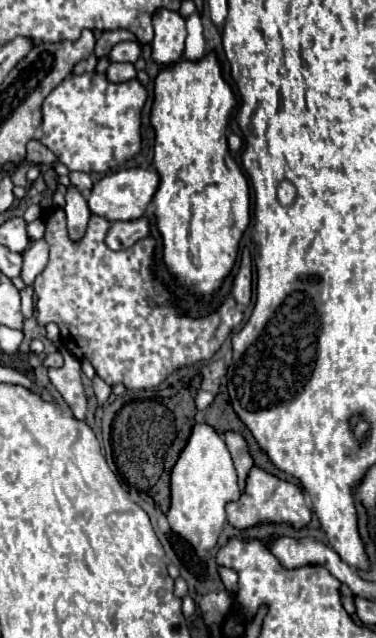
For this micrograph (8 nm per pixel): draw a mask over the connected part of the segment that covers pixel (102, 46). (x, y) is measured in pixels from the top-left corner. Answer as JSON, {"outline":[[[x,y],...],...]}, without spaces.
{"outline":[[[116,29],[116,31],[104,31],[102,37],[96,41],[96,49],[94,49],[94,55],[98,59],[106,57],[110,53],[110,49],[116,45],[116,43],[122,43],[122,41],[136,41],[136,35],[132,35],[130,31],[124,31],[124,29]]]}

